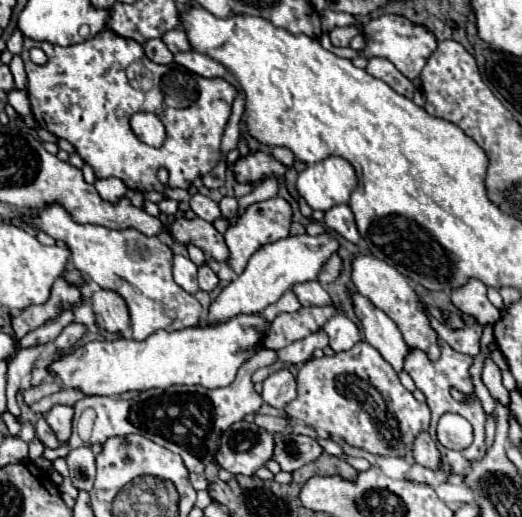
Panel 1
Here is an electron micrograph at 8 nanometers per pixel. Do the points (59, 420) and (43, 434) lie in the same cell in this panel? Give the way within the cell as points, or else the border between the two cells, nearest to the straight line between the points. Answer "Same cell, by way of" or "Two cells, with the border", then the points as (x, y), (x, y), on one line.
Two cells, with the border (44, 417), (61, 445)

